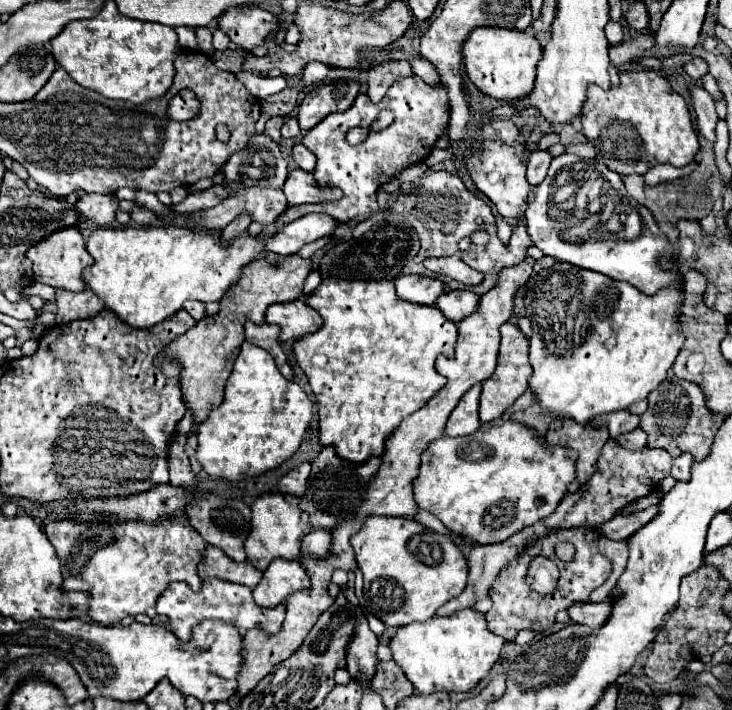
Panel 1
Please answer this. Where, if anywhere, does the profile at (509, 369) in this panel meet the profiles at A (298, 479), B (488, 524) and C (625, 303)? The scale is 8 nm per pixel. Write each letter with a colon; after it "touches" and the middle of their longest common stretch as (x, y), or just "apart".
A: apart
B: touches (493, 420)
C: touches (530, 364)

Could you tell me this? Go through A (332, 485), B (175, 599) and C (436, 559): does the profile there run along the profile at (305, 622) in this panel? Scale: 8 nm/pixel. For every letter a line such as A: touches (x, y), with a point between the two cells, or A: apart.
A: touches (340, 522)
B: touches (265, 630)
C: touches (353, 551)

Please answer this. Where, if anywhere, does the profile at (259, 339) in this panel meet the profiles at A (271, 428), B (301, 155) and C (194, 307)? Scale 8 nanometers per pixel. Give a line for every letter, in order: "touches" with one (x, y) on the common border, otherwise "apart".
A: touches (272, 359)
B: apart
C: apart

